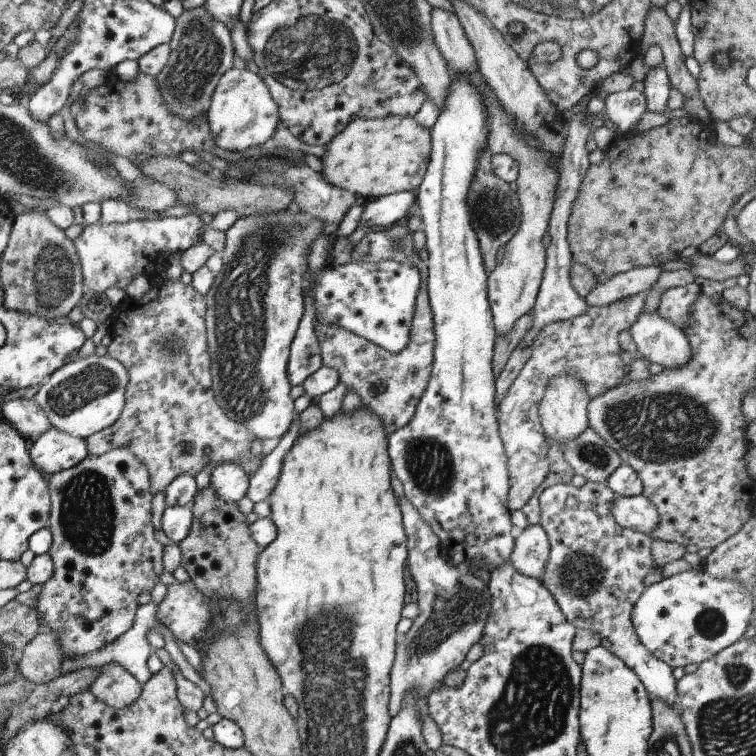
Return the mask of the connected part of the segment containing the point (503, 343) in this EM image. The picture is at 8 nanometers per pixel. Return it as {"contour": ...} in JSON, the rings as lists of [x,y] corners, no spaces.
{"contour":[[[523,313],[504,334],[494,335],[494,345],[491,359],[492,371],[494,378],[500,373],[505,361],[509,358],[511,351],[518,345],[526,332],[531,330],[533,324],[533,313]]]}

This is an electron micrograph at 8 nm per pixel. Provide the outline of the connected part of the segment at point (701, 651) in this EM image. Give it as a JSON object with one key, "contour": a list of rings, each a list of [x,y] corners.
{"contour":[[[691,568],[644,587],[631,607],[630,621],[647,652],[673,669],[699,664],[733,644],[750,623],[751,611],[752,596],[747,587]]]}

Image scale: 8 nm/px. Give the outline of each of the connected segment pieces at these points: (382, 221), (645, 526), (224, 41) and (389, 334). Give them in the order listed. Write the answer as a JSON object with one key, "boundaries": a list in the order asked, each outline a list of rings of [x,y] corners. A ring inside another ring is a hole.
{"boundaries":[[[[401,191],[367,200],[357,226],[365,226],[369,230],[372,230],[373,226],[389,227],[395,220],[407,215],[414,198],[415,192]]],[[[642,494],[616,496],[610,511],[619,526],[647,536],[658,525],[660,517],[655,505]]],[[[202,4],[194,9],[182,10],[181,16],[174,21],[168,47],[167,64],[154,78],[167,108],[187,120],[205,114],[219,77],[237,64],[232,54],[230,32],[224,24],[213,20]]],[[[380,260],[376,263],[353,261],[334,268],[328,268],[325,265],[315,278],[315,286],[313,286],[315,321],[330,325],[332,328],[344,328],[390,353],[398,353],[408,341],[409,323],[414,311],[414,300],[420,278],[421,275],[415,265],[397,260]]]]}

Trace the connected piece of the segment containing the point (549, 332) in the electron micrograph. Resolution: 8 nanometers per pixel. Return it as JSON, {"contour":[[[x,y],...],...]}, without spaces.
{"contour":[[[645,292],[628,296],[627,298],[620,298],[603,306],[587,305],[580,315],[547,323],[533,337],[529,356],[519,369],[517,376],[511,381],[510,387],[504,392],[503,398],[498,402],[498,433],[507,457],[508,493],[506,507],[509,512],[519,510],[531,496],[538,493],[537,490],[540,484],[548,475],[549,448],[544,436],[544,430],[541,428],[537,418],[538,404],[543,398],[546,384],[555,375],[577,377],[583,383],[584,390],[590,400],[621,384],[625,365],[620,358],[618,335],[622,330],[627,331],[640,315],[644,294]]]}

